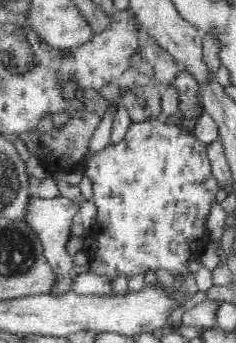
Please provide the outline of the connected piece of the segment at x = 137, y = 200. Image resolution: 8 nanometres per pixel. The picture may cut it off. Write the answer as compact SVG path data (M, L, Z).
M162 118L143 120L141 123L132 123L122 142L114 144L114 146L106 146L104 150L91 155L87 158L87 164L85 166L85 174L92 181L93 188L93 202L96 204L97 216L93 229L90 231L91 235L96 239L96 250L88 248L87 256L89 258L90 271L94 271L96 274L102 276L108 276L111 280L120 276L121 274L127 275L128 278L136 276L136 274L144 274L148 270L156 271L158 269L166 269L173 274L176 285L182 283L183 278L186 278L186 262L193 258L198 257L205 250L206 245L209 242L208 234L205 229L205 220L208 218L211 211L212 202L218 192L219 182L214 178L213 171L211 170L211 162L207 154L207 148L203 142L200 142L194 134L189 133L181 127L180 124L174 125L172 123L166 123Z

